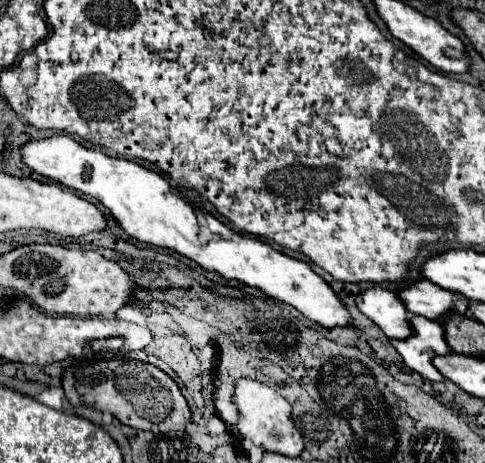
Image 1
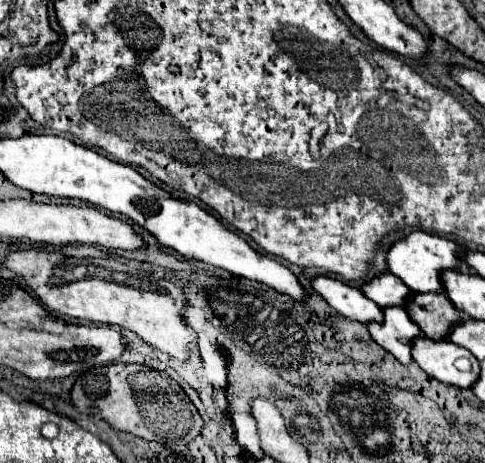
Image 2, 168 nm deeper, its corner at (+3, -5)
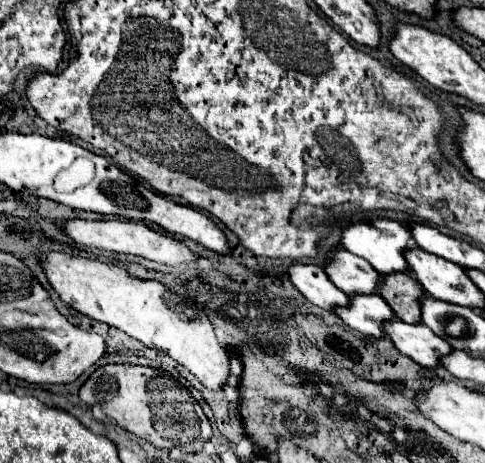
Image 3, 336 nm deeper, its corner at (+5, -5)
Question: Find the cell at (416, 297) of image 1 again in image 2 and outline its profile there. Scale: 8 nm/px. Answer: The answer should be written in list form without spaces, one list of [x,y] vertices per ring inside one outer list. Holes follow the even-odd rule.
[[[380,274],[372,282],[364,284],[362,290],[368,298],[378,302],[378,306],[382,308],[386,306],[404,308],[404,304],[414,298],[414,292],[404,282],[400,282],[400,278],[396,278],[394,274]]]

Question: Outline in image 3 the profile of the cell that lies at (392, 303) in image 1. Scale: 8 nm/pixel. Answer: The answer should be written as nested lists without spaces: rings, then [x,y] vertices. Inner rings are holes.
[[[292,264],[288,268],[290,282],[298,288],[302,296],[306,296],[314,306],[330,310],[334,302],[346,302],[346,294],[338,290],[324,274],[324,270],[316,264]]]

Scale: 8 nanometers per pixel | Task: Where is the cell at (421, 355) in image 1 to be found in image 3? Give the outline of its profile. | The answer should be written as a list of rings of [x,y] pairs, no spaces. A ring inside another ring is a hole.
[[[352,294],[348,306],[336,306],[334,314],[338,314],[350,328],[362,334],[374,334],[374,338],[382,334],[382,322],[394,318],[394,312],[378,294]]]

